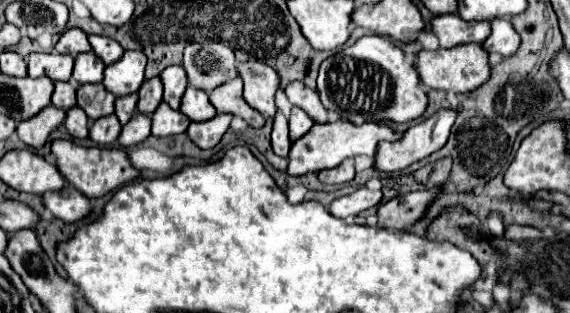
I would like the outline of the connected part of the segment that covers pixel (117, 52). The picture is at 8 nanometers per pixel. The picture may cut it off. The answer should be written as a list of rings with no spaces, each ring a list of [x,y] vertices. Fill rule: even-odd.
[[[88,35],[88,41],[90,41],[90,45],[92,45],[92,51],[94,51],[106,65],[118,61],[118,59],[122,57],[122,53],[124,53],[124,49],[122,49],[120,45],[116,45],[116,41],[112,41],[112,39],[106,37],[106,35]]]

